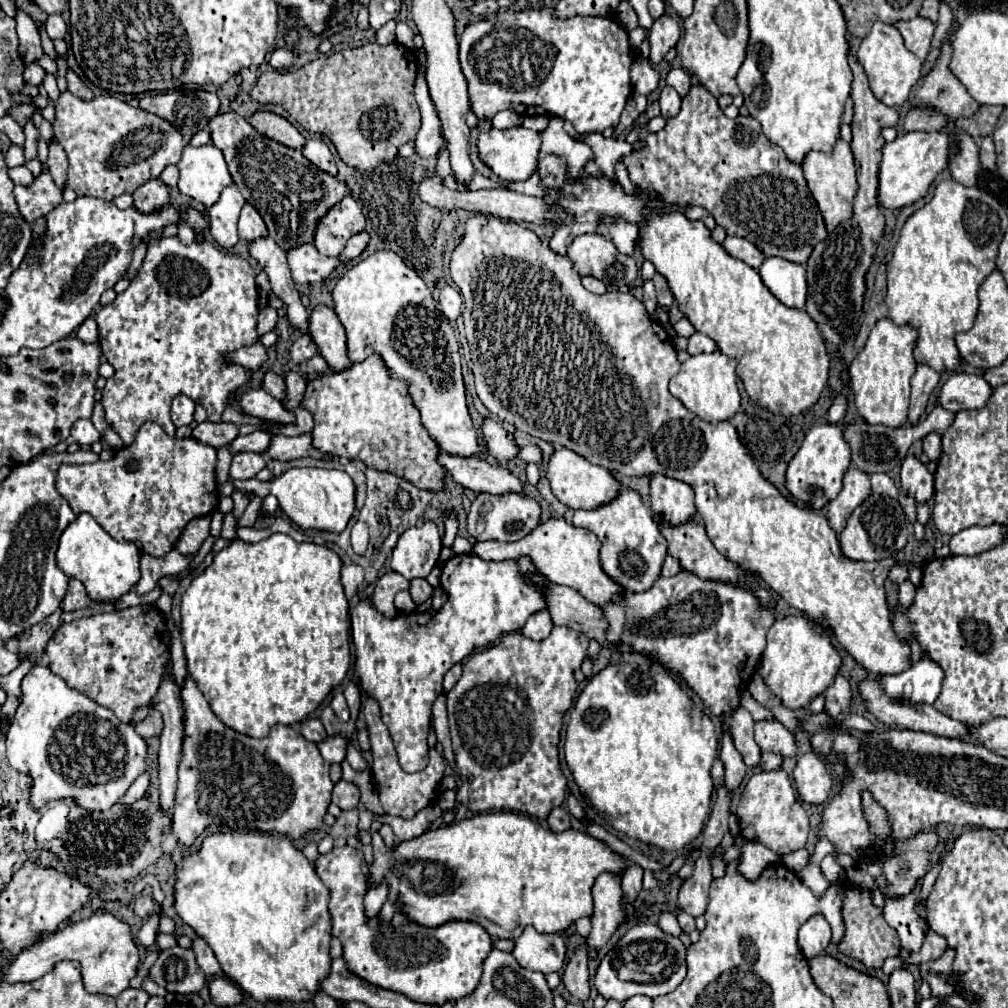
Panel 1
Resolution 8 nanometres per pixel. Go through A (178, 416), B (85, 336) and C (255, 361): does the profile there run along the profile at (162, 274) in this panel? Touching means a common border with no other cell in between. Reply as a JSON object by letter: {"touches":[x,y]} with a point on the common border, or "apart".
{"A":{"touches":[171,404]},"B":{"touches":[96,327]},"C":{"touches":[236,351]}}

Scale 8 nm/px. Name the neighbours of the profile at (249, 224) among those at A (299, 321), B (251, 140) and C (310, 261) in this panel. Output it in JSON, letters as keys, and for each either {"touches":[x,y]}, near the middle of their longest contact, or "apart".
{"A":{"touches":[258,238]},"B":{"touches":[260,214]},"C":"apart"}

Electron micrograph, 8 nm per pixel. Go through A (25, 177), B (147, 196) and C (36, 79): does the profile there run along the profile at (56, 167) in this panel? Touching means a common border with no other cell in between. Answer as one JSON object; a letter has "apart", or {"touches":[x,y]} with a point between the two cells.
{"A":"apart","B":"apart","C":"apart"}

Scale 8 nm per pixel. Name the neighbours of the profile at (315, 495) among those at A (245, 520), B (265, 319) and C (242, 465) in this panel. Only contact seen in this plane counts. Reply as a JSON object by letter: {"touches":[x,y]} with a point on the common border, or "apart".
{"A":{"touches":[257,495]},"B":"apart","C":{"touches":[243,479]}}

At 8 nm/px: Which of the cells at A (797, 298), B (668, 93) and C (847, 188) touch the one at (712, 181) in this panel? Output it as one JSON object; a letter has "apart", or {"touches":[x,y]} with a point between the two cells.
{"A":{"touches":[787,259]},"B":{"touches":[679,109]},"C":{"touches":[813,198]}}

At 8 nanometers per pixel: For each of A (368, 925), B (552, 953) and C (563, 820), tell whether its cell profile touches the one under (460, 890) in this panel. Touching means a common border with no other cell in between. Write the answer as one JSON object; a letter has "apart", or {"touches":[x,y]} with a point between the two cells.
{"A":{"touches":[454,919]},"B":{"touches":[537,931]},"C":{"touches":[556,831]}}

